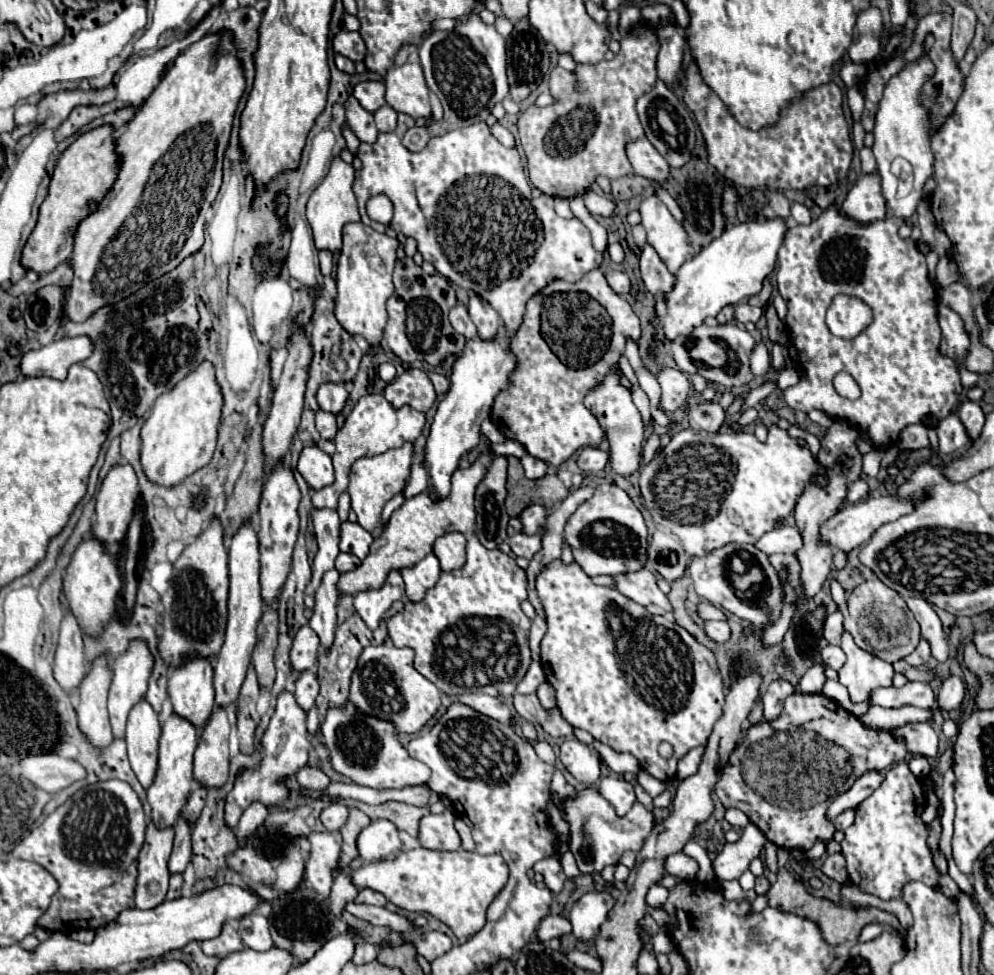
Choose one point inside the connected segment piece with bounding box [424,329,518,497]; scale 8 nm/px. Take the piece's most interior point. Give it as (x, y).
(483, 369)

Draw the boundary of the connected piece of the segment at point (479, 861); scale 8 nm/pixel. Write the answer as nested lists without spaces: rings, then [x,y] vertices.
[[[410,849],[392,861],[376,861],[354,871],[358,889],[370,887],[390,903],[414,913],[430,913],[448,925],[458,943],[466,943],[486,923],[486,909],[508,881],[508,865],[500,855],[478,855],[474,851]]]

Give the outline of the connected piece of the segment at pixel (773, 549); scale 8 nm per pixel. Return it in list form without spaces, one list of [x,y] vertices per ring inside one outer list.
[[[778,527],[778,529],[772,529],[768,533],[764,533],[756,543],[754,543],[756,549],[764,551],[766,555],[772,555],[772,553],[794,553],[802,547],[802,537],[798,533],[796,527]]]

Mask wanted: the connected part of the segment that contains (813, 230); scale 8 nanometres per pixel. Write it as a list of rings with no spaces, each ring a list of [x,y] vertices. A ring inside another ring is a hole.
[[[830,207],[808,225],[788,227],[778,251],[778,291],[788,307],[784,323],[792,331],[792,345],[796,349],[796,363],[800,369],[800,381],[784,391],[786,403],[804,413],[820,409],[836,421],[848,421],[856,429],[866,431],[872,445],[878,449],[888,449],[890,441],[896,445],[900,431],[906,425],[920,423],[926,415],[944,419],[948,413],[956,411],[962,393],[956,363],[938,351],[942,337],[938,325],[938,299],[936,289],[928,281],[924,255],[916,249],[916,243],[910,237],[902,239],[898,235],[898,227],[902,223],[904,219],[890,215],[862,225]],[[836,295],[862,299],[874,313],[872,323],[854,339],[834,337],[826,327],[826,311]],[[840,371],[850,373],[860,385],[862,395],[858,399],[850,401],[834,391],[832,379]]]

